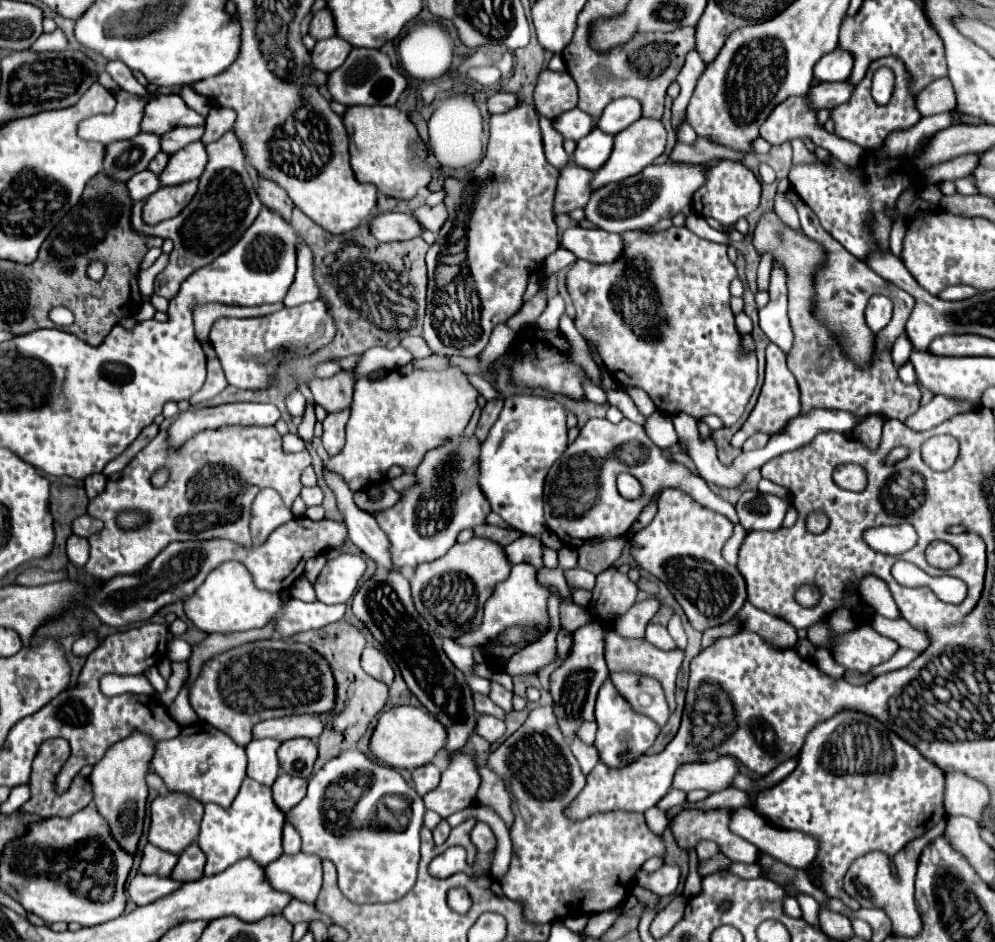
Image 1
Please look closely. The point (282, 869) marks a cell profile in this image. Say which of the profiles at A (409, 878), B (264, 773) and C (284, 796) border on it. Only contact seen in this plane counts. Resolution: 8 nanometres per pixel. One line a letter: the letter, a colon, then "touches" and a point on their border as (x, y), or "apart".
A: touches (312, 853)
B: apart
C: apart

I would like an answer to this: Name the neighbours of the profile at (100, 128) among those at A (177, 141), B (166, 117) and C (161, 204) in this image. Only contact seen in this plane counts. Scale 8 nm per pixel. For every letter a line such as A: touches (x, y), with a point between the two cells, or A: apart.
A: apart
B: touches (143, 115)
C: apart

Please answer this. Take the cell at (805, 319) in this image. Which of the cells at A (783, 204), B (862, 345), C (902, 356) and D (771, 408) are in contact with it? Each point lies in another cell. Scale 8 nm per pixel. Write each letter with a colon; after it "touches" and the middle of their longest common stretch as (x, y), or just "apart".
A: touches (784, 222)
B: touches (833, 332)
C: touches (893, 359)
D: touches (795, 380)

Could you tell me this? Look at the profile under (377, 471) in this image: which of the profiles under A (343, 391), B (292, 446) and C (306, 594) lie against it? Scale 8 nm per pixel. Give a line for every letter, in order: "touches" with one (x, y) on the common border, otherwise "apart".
A: touches (352, 394)
B: apart
C: apart

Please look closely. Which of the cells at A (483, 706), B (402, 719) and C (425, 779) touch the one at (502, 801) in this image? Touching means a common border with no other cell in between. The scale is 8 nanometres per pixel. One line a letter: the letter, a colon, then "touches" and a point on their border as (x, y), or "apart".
A: apart
B: apart
C: apart

